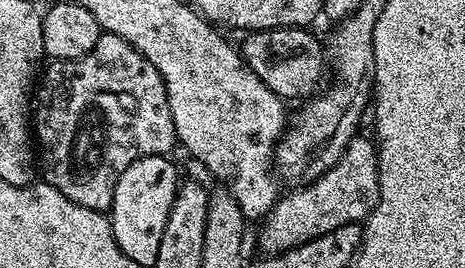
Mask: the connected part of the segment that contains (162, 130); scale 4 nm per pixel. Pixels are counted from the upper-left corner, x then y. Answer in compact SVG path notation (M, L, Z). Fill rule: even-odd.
M102 33L101 39L95 44L95 48L91 48L91 52L66 62L53 60L48 64L50 66L47 67L48 65L46 65L40 75L39 89L35 94L35 146L39 151L40 169L41 166L45 169L44 181L48 182L50 186L54 186L63 196L67 196L67 200L71 200L75 204L83 204L83 208L91 208L102 212L108 211L113 204L115 184L119 180L119 176L123 172L127 172L131 163L152 154L172 155L174 153L172 151L173 146L178 145L175 124L171 120L171 108L167 104L167 88L163 84L163 78L159 76L155 64L151 64L135 47L127 44L127 40L106 33Z

